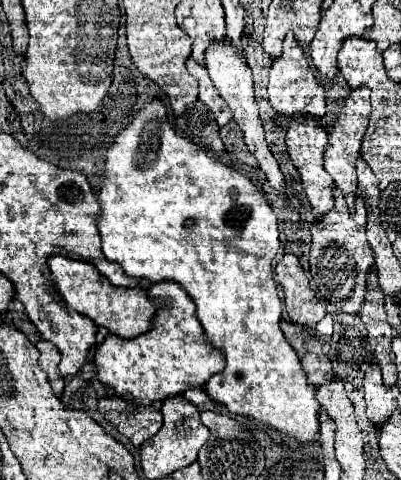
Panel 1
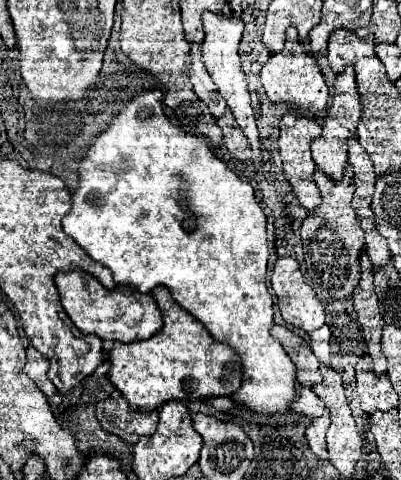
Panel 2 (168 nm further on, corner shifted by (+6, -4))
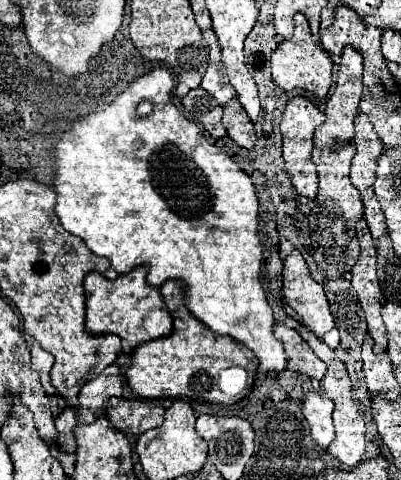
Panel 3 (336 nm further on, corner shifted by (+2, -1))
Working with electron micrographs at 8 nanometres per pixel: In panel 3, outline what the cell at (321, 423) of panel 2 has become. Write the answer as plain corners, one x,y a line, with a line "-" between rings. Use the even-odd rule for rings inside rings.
308,392
304,396
302,414
312,428
312,438
318,446
328,448
334,438
334,424
332,424
332,400
322,392

